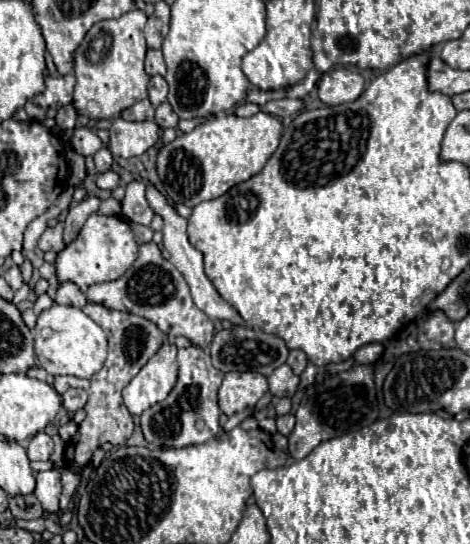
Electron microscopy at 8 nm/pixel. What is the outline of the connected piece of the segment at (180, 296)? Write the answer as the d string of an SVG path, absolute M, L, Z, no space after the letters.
M145 243L139 247L139 257L133 267L119 277L117 281L91 285L85 293L91 303L105 305L109 309L133 313L137 317L153 321L165 335L169 337L187 337L197 347L207 347L213 339L213 321L195 307L189 287L183 275L175 269L171 261L167 261L155 243Z

